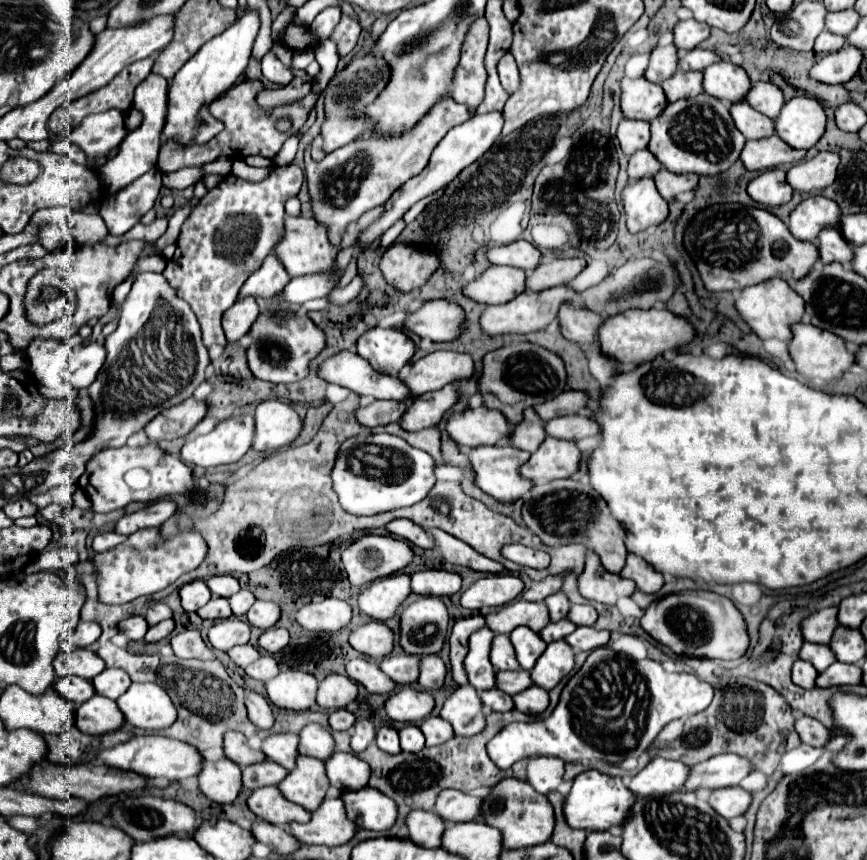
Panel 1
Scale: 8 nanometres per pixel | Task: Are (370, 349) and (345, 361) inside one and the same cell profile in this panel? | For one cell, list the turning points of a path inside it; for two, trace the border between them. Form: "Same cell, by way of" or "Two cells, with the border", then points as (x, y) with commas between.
Two cells, with the border (355, 351), (362, 358), (365, 358), (374, 370), (398, 377)

